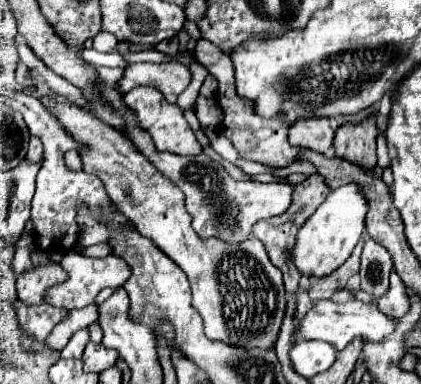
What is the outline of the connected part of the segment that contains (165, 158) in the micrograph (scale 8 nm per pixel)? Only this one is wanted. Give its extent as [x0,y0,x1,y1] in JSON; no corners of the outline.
[96,76,292,242]

